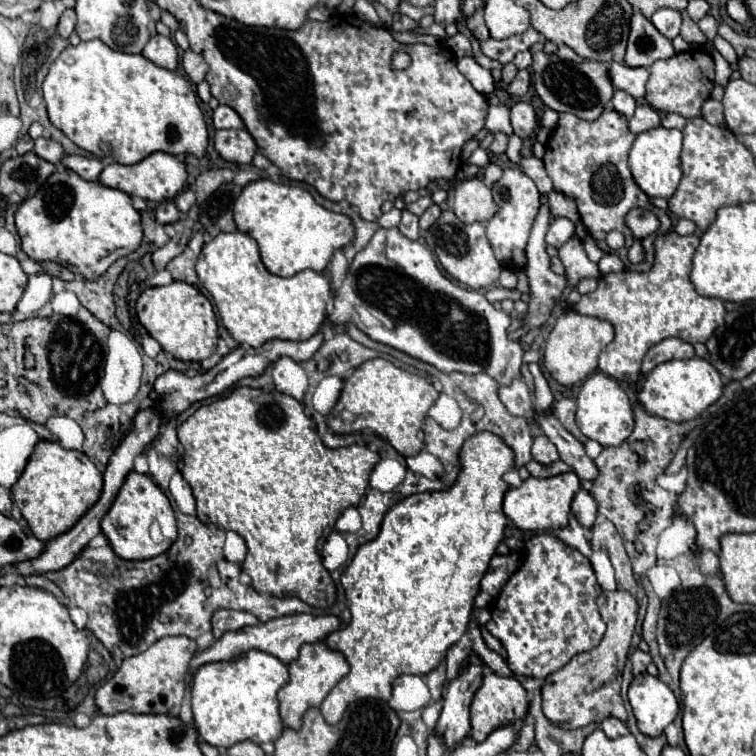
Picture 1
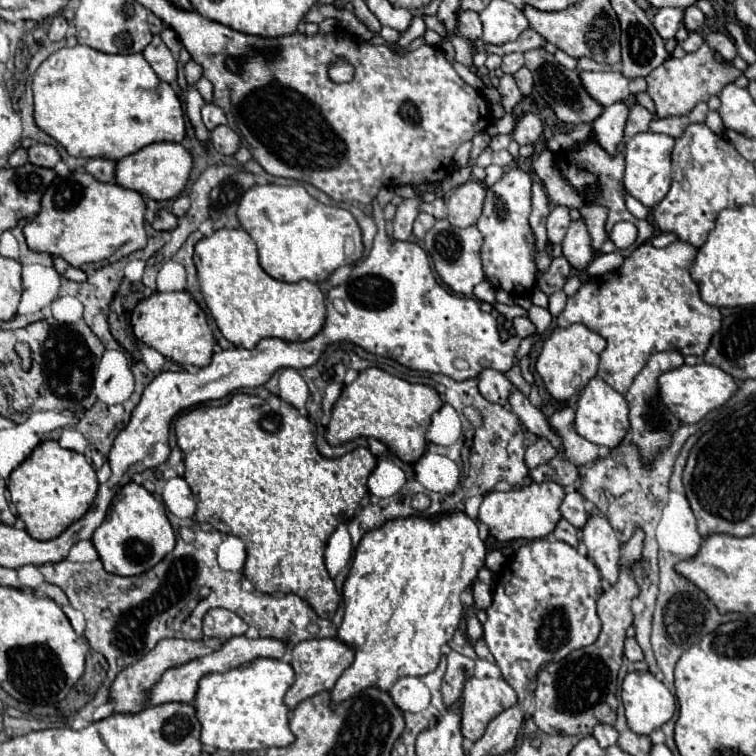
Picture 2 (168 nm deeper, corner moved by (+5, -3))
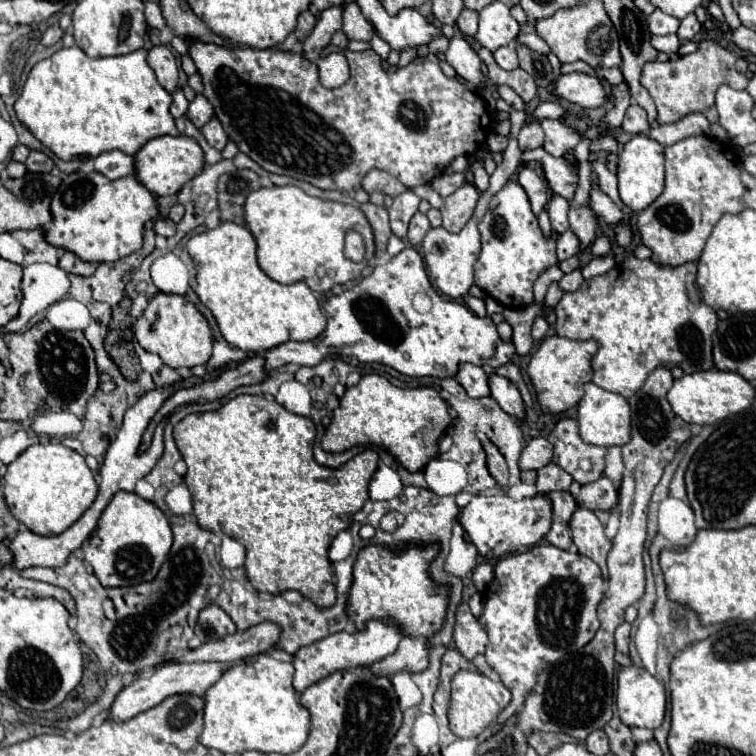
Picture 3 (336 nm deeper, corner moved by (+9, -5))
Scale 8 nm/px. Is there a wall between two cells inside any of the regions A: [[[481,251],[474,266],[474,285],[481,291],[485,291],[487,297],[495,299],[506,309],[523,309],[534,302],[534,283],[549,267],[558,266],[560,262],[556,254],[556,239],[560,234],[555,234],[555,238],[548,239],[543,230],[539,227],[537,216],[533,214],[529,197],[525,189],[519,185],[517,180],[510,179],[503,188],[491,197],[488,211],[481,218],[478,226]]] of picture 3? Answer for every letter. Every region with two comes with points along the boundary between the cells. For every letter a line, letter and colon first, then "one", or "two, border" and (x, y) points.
A: one

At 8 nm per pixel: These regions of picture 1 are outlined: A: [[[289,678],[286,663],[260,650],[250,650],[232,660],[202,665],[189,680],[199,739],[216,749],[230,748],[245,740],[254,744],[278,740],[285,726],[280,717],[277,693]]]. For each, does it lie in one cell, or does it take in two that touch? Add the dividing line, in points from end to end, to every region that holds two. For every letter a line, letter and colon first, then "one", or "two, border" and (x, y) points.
A: one

